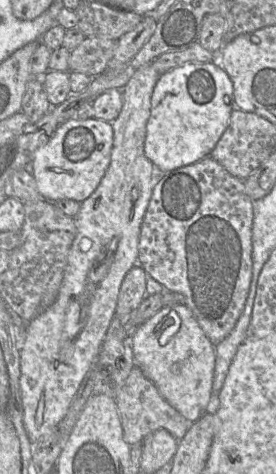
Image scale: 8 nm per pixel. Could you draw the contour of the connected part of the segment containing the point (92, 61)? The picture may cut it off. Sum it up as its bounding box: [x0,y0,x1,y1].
[69,37,117,78]

